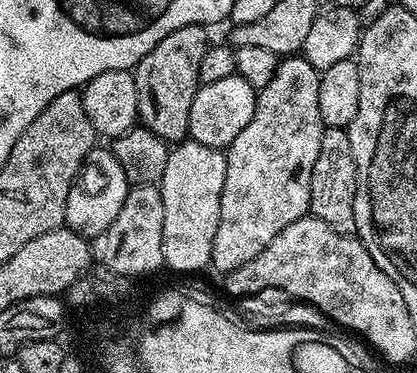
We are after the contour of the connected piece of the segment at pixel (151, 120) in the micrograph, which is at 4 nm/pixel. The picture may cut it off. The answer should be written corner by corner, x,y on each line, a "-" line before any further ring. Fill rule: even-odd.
200,24
183,26
159,42
137,63
133,72
139,94
137,114
140,123
167,142
180,142
189,136
191,102
200,83
199,64
207,47
206,29

